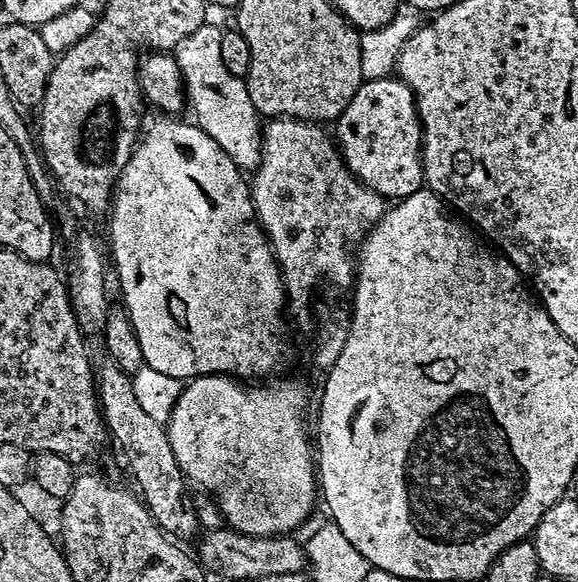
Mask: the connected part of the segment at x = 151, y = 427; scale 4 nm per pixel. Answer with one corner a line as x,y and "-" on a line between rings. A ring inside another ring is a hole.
105,362
104,365
96,373
97,400
100,403
102,421
107,432
108,429
112,432
117,447
124,452
124,457
128,460
128,469
136,480
135,488
140,500
156,520
156,525
169,537
195,538
200,521
196,518
196,509
192,506
191,499
184,497
186,478
174,459
167,428
146,415
145,408
135,397
131,376
112,362

